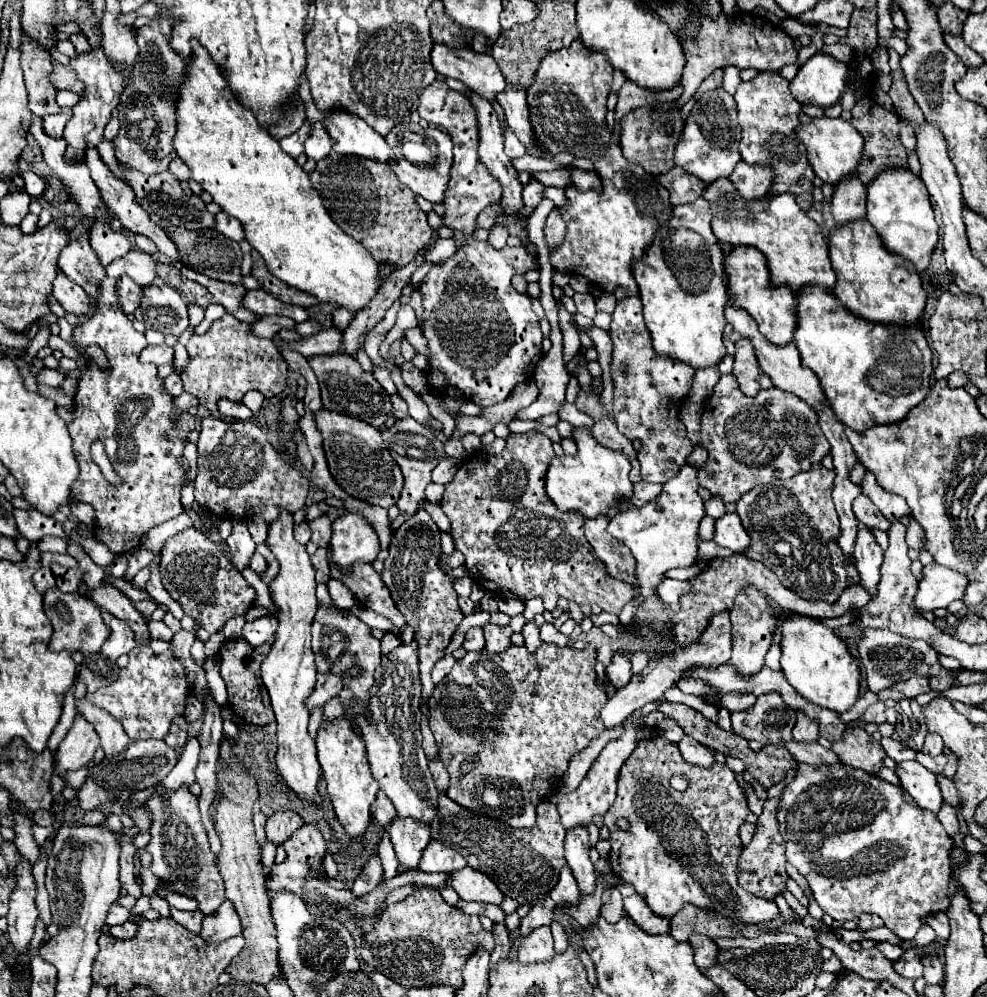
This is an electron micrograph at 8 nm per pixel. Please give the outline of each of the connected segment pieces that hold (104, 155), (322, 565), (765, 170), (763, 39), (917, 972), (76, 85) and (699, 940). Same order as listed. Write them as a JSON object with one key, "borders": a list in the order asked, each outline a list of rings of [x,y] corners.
{"borders":[[[[103,137],[103,143],[101,143],[97,149],[99,149],[99,155],[101,155],[101,159],[105,161],[105,165],[107,165],[107,167],[109,167],[109,169],[119,177],[121,171],[119,171],[119,165],[117,165],[117,159],[115,159],[115,151],[113,151],[111,141]]],[[[327,549],[325,551],[317,551],[315,555],[311,555],[311,563],[315,567],[315,579],[317,583],[327,583],[331,577],[329,577],[329,559],[327,559]]],[[[739,161],[735,171],[729,177],[735,191],[747,201],[761,199],[767,193],[769,185],[771,185],[771,179],[773,179],[773,173],[771,173],[769,167],[749,165],[745,161]]],[[[721,13],[717,21],[701,21],[701,29],[699,29],[699,39],[697,43],[683,43],[683,53],[685,53],[685,71],[681,77],[681,85],[685,89],[685,93],[679,97],[679,103],[687,103],[693,93],[697,91],[697,87],[701,85],[701,81],[705,77],[709,77],[715,69],[727,67],[727,65],[735,65],[739,69],[747,69],[753,67],[757,71],[777,71],[787,63],[797,63],[797,51],[793,49],[793,39],[781,31],[779,25],[771,23],[767,17],[761,17],[757,13],[739,13],[735,17],[735,21],[727,21]]],[[[915,959],[915,961],[895,961],[895,971],[901,975],[901,977],[905,977],[905,979],[919,979],[919,977],[923,977],[923,965],[921,965],[921,961],[919,959]]],[[[53,63],[51,83],[53,83],[57,89],[67,89],[67,91],[73,91],[73,93],[77,93],[77,95],[83,93],[83,83],[77,81],[77,77],[75,77],[75,73],[73,73],[71,67],[63,67],[63,65]]],[[[691,935],[689,943],[691,943],[693,951],[695,951],[695,965],[699,969],[707,969],[707,967],[717,963],[717,951],[719,951],[719,947],[715,945],[713,939],[701,937],[701,935]]]]}

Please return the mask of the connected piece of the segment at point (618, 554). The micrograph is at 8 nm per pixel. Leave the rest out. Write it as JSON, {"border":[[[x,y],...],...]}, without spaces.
{"border":[[[599,515],[597,519],[585,519],[585,537],[613,579],[635,583],[635,557],[623,543],[607,533],[605,515]]]}

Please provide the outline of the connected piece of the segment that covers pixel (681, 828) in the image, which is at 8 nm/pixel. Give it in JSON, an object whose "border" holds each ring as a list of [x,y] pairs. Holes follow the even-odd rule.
{"border":[[[649,737],[649,739],[643,739],[643,741],[637,743],[635,751],[629,755],[627,763],[621,767],[621,771],[619,771],[619,781],[617,781],[617,799],[615,799],[613,807],[605,813],[605,825],[607,825],[609,831],[611,831],[611,839],[609,839],[609,841],[611,841],[611,853],[609,853],[611,869],[613,869],[613,873],[615,873],[619,879],[631,883],[631,885],[635,887],[635,891],[637,891],[639,895],[643,895],[643,899],[647,901],[647,905],[651,907],[651,911],[655,911],[655,915],[659,915],[659,917],[663,917],[663,919],[671,919],[673,915],[677,915],[677,911],[679,911],[685,903],[691,903],[691,905],[695,905],[695,907],[699,907],[699,909],[715,911],[715,913],[719,913],[719,915],[723,915],[723,917],[727,917],[727,919],[733,919],[733,921],[739,923],[739,925],[759,925],[759,923],[765,923],[765,921],[773,921],[773,919],[777,919],[777,915],[779,915],[777,905],[775,905],[773,901],[765,901],[765,899],[759,899],[759,897],[751,895],[749,891],[745,891],[745,889],[737,883],[735,867],[737,867],[737,855],[741,853],[739,827],[741,827],[741,823],[745,821],[747,813],[749,813],[749,807],[747,807],[745,791],[741,789],[741,785],[737,783],[733,771],[731,771],[725,763],[713,763],[711,767],[703,769],[703,767],[699,767],[699,765],[693,765],[693,763],[685,761],[683,755],[679,753],[677,743],[671,743],[669,739],[663,739],[663,737]],[[673,775],[681,775],[681,777],[687,779],[687,783],[689,783],[687,791],[675,791],[675,789],[671,787],[669,781],[671,781]],[[619,817],[625,817],[625,819],[629,821],[629,825],[631,825],[629,833],[615,829],[615,821],[617,821]]]}

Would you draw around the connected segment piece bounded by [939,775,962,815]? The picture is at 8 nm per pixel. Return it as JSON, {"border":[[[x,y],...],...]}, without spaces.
{"border":[[[939,775],[939,787],[941,787],[943,799],[956,809],[958,815],[961,815],[962,799],[959,797],[959,791],[957,791],[957,787],[953,785],[953,781],[947,779],[947,777],[943,777],[943,775]]]}

